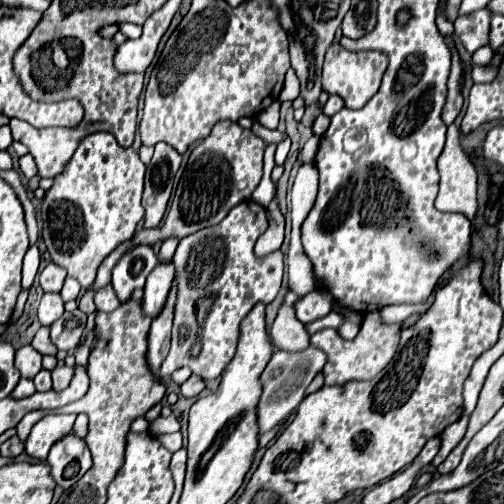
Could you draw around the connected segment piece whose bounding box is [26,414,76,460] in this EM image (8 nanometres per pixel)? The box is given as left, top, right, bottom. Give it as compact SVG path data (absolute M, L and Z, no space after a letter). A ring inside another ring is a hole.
M50 414L50 416L44 416L40 422L36 422L26 440L28 456L36 460L46 460L50 446L72 430L74 420L76 420L76 414Z

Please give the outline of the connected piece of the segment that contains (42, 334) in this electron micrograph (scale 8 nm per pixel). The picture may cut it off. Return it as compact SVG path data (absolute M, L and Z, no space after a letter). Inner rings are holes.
M42 326L42 328L36 332L36 336L34 336L34 340L32 340L32 346L34 346L40 354L56 354L56 350L58 350L58 348L54 348L54 344L52 344L52 340L50 340L50 328L48 328L48 326Z

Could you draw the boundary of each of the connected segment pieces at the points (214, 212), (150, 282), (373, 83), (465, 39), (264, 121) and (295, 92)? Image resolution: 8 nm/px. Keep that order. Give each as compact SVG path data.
M218 122L212 128L210 136L190 152L186 170L182 172L182 178L176 186L166 222L152 232L156 232L160 240L166 240L170 236L184 238L206 226L220 224L226 214L240 202L248 200L258 186L262 178L264 148L264 140L252 134L252 130L246 130L236 122Z
M158 264L144 286L144 298L142 298L142 314L152 318L162 312L162 304L166 304L166 296L170 294L174 280L174 266L172 264Z
M332 44L324 60L322 86L326 92L342 96L346 108L362 108L378 92L386 66L388 66L388 58L382 52L348 52L340 44Z
M486 8L476 10L466 16L458 16L454 20L454 34L460 38L464 48L472 54L476 48L488 44L490 30L490 12Z
M271 104L266 110L262 111L258 116L258 121L265 127L272 130L277 129L280 117L280 104Z
M290 68L285 74L284 84L278 100L280 103L283 103L285 101L293 101L299 96L299 93L300 81L296 76L295 71Z

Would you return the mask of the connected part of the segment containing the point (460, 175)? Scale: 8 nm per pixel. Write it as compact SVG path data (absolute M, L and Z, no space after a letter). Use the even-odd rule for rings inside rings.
M455 124L447 127L445 145L438 158L440 181L435 207L442 212L462 212L472 220L476 214L476 168L461 146L460 134L460 129Z

